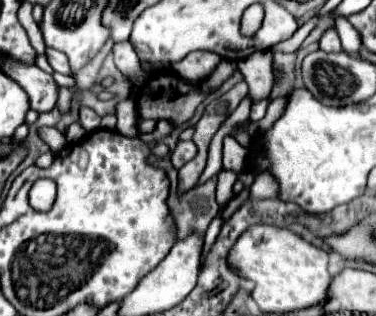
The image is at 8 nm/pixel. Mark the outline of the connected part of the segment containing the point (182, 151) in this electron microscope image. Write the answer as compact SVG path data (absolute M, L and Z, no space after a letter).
M190 139L190 141L178 141L178 145L176 145L174 153L172 153L172 163L174 163L174 167L180 169L182 163L194 159L196 153L198 153L198 147L196 147L196 143L194 143L192 139Z

